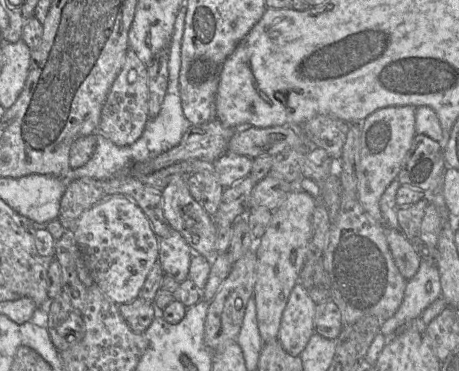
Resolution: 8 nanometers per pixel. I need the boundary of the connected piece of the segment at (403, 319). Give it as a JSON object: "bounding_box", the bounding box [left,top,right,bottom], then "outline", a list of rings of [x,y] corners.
{"bounding_box":[379,260,441,338],"outline":[[[421,260],[417,273],[407,281],[403,301],[397,312],[381,324],[379,332],[391,338],[406,323],[419,318],[424,310],[441,297],[437,266]]]}

